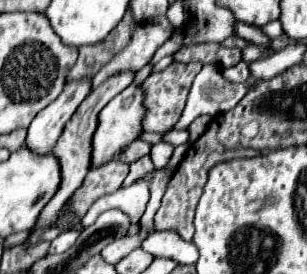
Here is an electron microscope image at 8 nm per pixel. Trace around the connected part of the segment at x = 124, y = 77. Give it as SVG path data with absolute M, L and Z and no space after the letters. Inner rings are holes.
M119 72L119 74L111 76L111 78L107 78L99 88L91 90L91 94L81 102L81 106L77 108L77 112L75 112L75 114L71 116L71 120L67 122L61 138L57 140L57 144L55 144L55 148L53 148L53 154L59 158L59 164L61 164L61 184L59 184L57 194L55 194L55 196L51 198L51 202L43 208L37 224L33 226L33 234L31 234L29 240L27 240L29 244L37 244L37 238L57 220L57 212L61 210L61 206L63 206L63 204L73 196L73 192L83 184L83 178L87 176L87 172L89 172L89 168L91 168L91 150L93 150L91 140L93 140L93 130L97 128L97 116L99 116L99 112L107 106L107 102L109 102L113 96L117 96L121 90L125 90L125 88L133 82L133 78L135 78L133 72Z

